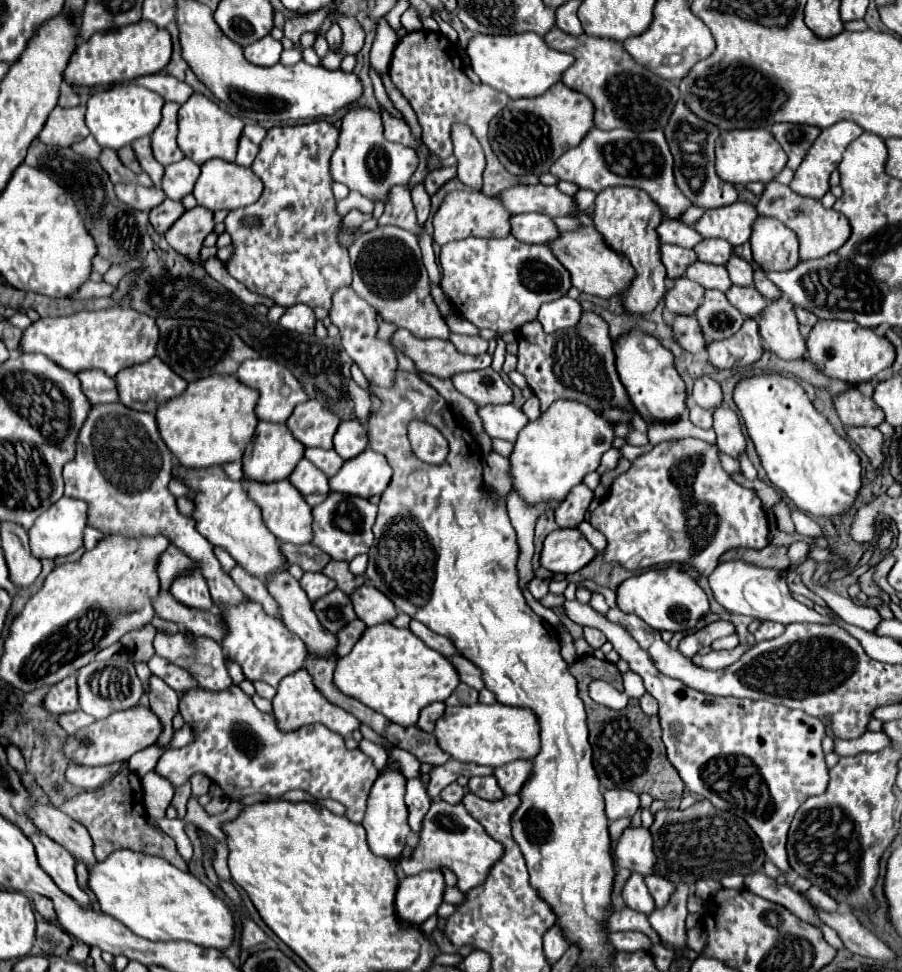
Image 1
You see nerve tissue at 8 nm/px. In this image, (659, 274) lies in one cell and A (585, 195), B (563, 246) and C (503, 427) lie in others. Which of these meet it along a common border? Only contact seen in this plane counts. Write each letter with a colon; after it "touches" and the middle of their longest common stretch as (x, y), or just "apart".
A: touches (594, 202)
B: touches (619, 253)
C: apart

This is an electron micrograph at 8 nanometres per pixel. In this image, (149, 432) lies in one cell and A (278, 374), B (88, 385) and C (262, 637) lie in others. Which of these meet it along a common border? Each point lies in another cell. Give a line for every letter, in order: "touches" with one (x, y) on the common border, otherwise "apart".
A: apart
B: touches (105, 403)
C: touches (232, 604)

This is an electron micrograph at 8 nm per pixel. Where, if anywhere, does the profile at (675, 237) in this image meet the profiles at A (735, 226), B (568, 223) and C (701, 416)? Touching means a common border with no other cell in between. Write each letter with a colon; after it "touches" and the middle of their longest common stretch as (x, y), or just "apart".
A: touches (698, 232)
B: apart
C: apart

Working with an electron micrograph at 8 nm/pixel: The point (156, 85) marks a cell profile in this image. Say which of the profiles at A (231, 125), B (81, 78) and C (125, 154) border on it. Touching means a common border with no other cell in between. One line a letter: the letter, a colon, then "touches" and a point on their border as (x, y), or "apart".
A: touches (187, 98)
B: touches (146, 75)
C: apart

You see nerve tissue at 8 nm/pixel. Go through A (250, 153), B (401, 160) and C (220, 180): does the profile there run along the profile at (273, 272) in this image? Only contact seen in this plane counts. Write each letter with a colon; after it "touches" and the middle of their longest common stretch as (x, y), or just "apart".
A: touches (255, 156)
B: touches (331, 155)
C: touches (259, 196)

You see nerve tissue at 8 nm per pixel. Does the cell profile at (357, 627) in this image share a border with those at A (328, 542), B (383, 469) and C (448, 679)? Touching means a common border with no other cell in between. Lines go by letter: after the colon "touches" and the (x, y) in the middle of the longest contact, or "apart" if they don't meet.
A: apart
B: apart
C: touches (353, 645)

